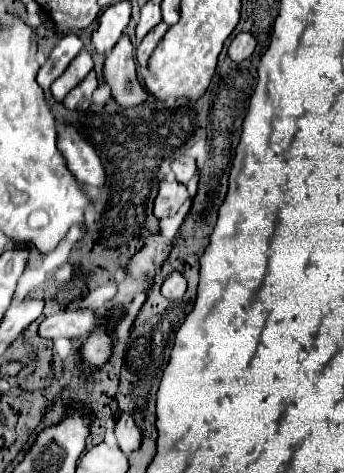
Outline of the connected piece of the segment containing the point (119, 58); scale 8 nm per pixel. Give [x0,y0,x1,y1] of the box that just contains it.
[104,37,148,107]

